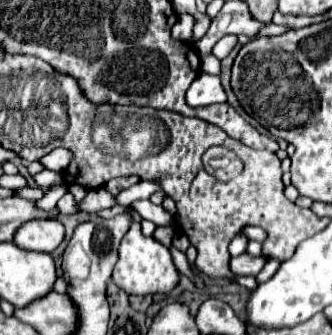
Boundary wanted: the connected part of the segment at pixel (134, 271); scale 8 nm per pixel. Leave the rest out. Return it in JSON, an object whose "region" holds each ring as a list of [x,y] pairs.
{"region":[[[133,223],[119,247],[119,261],[113,271],[113,281],[129,295],[169,295],[179,283],[179,271],[165,245],[153,237],[141,235],[141,223]]]}

